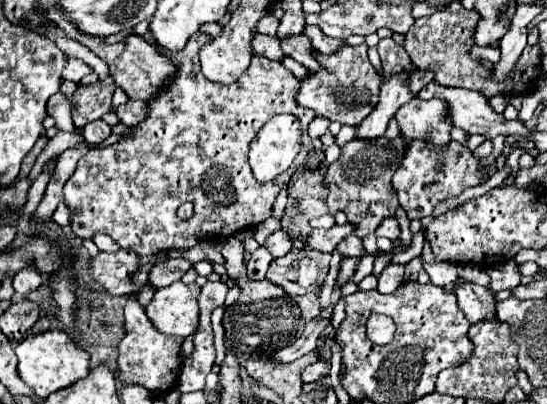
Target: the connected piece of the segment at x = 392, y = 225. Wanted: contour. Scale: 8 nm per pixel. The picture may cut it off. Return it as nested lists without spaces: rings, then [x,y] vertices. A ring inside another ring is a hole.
[[[389,217],[381,223],[381,227],[377,227],[375,231],[377,237],[387,237],[387,239],[397,239],[399,237],[399,223],[395,217]]]

